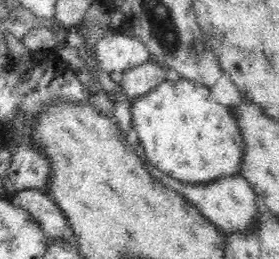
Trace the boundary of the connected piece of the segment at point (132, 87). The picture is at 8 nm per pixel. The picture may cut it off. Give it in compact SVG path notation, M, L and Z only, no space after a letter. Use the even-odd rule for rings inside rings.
M149 60L135 68L127 69L123 73L120 85L129 100L133 100L159 86L165 80L166 72L167 69Z

